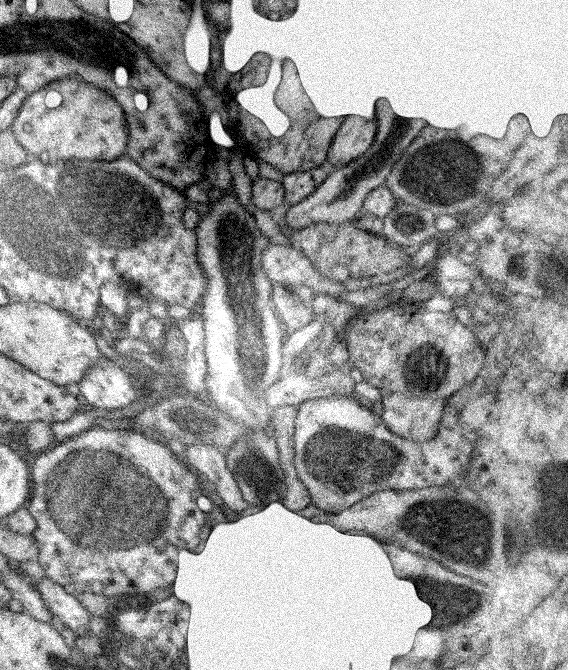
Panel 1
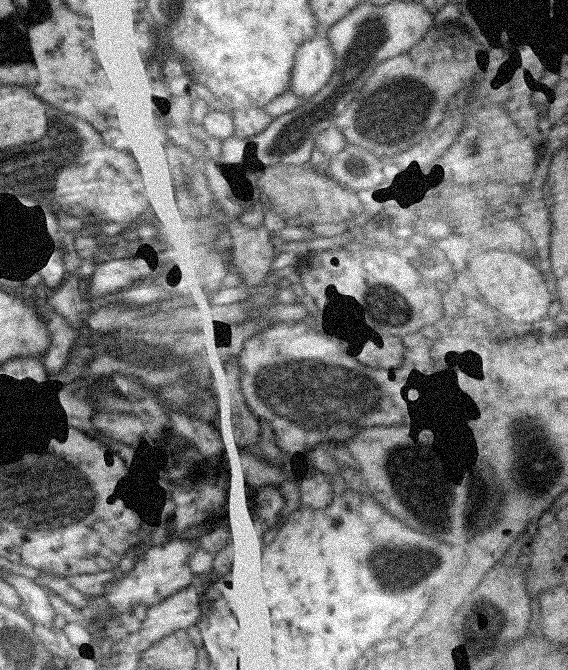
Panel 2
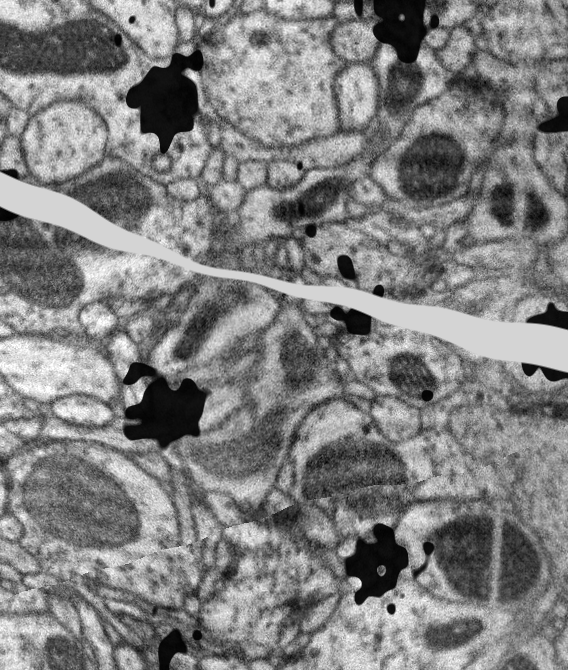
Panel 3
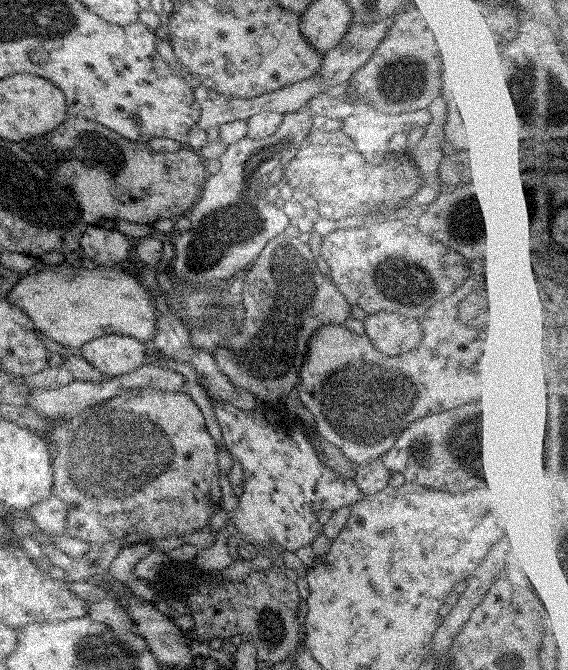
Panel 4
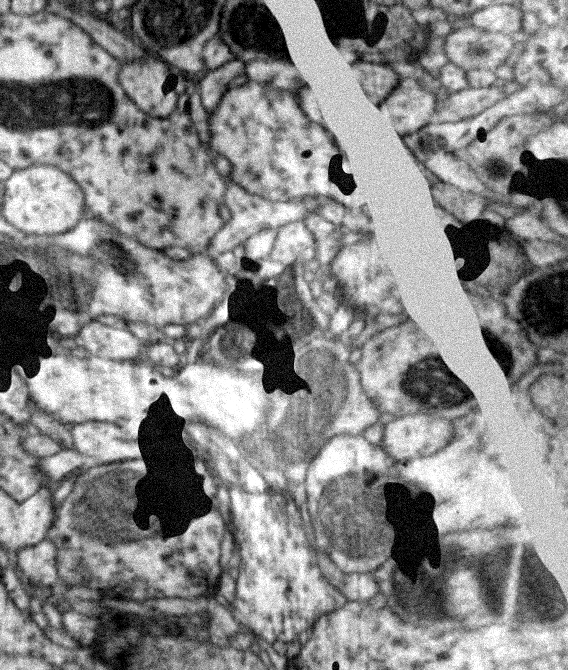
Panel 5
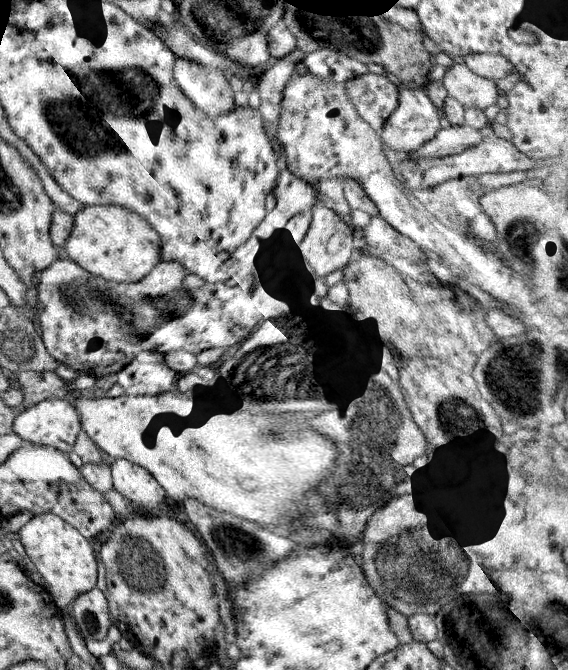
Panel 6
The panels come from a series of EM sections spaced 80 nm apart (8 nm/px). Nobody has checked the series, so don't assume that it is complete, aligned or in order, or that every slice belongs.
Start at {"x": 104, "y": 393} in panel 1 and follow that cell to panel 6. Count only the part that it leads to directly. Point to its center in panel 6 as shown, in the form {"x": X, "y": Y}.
{"x": 137, "y": 485}

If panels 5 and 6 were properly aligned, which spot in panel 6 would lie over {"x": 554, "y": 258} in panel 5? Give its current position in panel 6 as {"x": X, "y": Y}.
{"x": 521, "y": 330}

